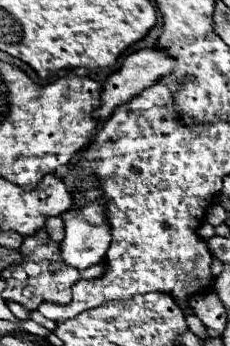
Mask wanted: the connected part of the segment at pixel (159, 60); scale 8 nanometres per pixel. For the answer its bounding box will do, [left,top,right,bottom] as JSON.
[95,48,175,128]

